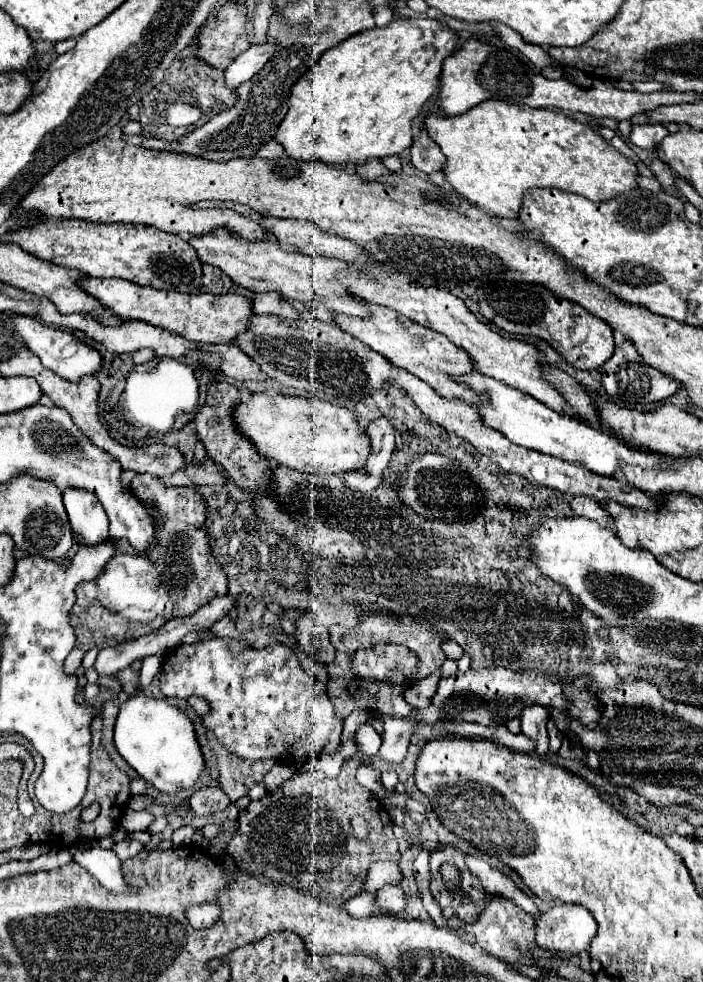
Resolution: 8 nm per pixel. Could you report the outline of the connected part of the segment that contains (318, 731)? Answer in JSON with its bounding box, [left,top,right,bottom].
[160,638,342,760]

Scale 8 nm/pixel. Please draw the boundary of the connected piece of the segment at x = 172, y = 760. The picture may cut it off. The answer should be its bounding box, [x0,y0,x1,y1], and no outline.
[114,690,206,794]

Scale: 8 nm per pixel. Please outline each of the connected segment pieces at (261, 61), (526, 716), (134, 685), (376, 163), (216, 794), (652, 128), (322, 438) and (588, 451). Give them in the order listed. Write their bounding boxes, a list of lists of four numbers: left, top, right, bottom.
[[224,44,276,90],[520,706,548,756],[120,660,140,694],[356,160,392,180],[190,786,230,816],[630,124,668,148],[232,392,370,474],[456,370,666,476]]

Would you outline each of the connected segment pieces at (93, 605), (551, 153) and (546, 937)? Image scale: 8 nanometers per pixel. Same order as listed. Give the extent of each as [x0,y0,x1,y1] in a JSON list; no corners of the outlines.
[[64,582,146,674],[424,100,638,218],[536,904,596,954]]

